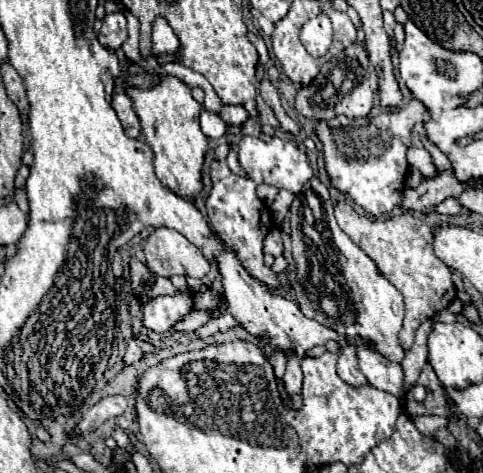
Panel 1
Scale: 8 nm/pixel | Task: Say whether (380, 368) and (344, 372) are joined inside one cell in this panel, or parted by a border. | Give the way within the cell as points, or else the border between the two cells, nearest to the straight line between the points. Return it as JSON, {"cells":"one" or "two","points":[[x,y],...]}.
{"cells":"two","points":[[354,343],[360,363],[360,370],[368,379],[368,383]]}

